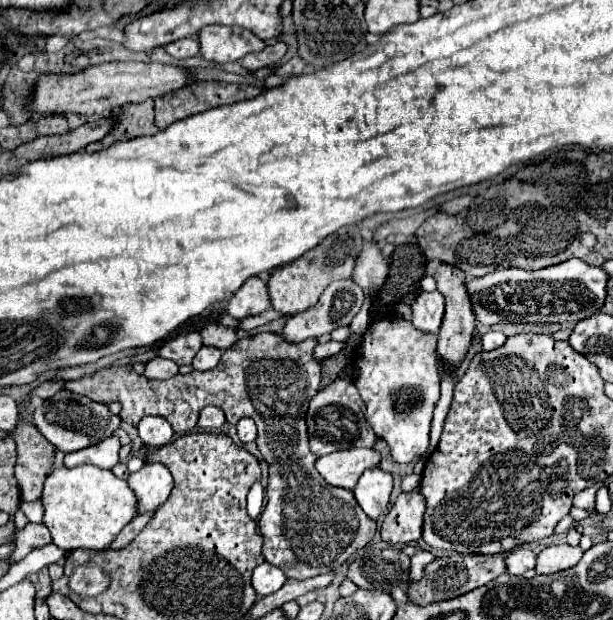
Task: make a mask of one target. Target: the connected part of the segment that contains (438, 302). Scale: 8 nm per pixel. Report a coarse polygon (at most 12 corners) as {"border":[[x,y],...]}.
{"border":[[421,291],[413,303],[413,325],[437,333],[443,321],[443,295]]}

